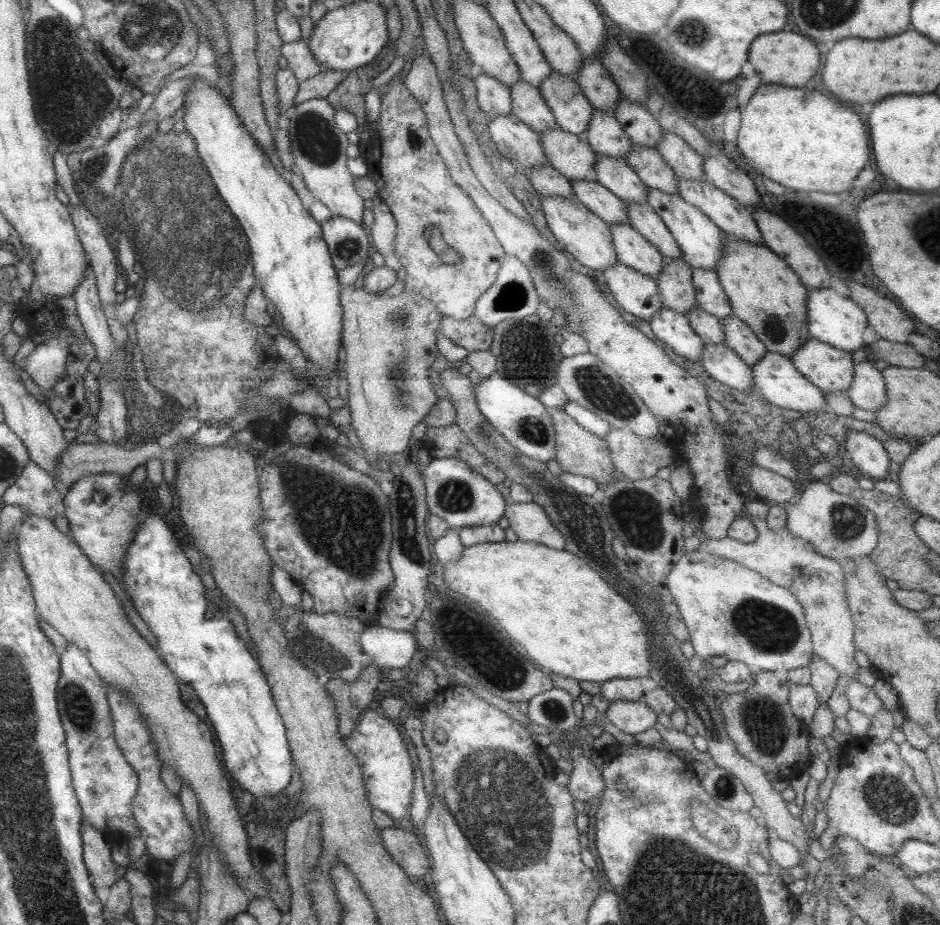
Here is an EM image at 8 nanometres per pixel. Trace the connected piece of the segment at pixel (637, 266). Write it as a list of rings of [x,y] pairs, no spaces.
[[[629,223],[608,226],[613,250],[619,263],[656,278],[664,263],[664,256],[645,240]]]

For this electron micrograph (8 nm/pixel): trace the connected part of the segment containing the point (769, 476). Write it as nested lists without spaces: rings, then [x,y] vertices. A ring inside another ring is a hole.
[[[755,464],[749,466],[747,480],[750,482],[754,498],[762,501],[780,505],[782,502],[793,501],[795,494],[799,494],[799,489],[795,488],[792,480]]]

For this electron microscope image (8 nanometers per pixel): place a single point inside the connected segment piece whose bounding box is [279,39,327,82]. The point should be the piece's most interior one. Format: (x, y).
(299, 60)

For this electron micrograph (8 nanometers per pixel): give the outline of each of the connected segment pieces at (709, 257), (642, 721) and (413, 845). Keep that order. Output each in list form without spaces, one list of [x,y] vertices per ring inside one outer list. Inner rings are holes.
[[[647,187],[646,203],[663,221],[673,240],[682,252],[682,259],[692,268],[704,268],[714,271],[716,262],[724,247],[724,237],[720,228],[713,224],[698,208],[685,203],[678,194],[665,194],[655,188]]]
[[[641,698],[634,701],[616,700],[608,702],[606,718],[615,728],[634,735],[655,724],[656,712]]]
[[[387,827],[380,829],[380,837],[383,848],[407,876],[420,880],[427,874],[429,862],[414,830]]]

